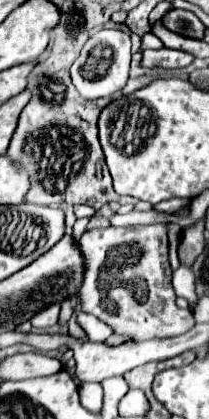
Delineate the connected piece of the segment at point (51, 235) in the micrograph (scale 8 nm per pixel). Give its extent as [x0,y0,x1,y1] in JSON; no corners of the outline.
[26,204,64,254]

